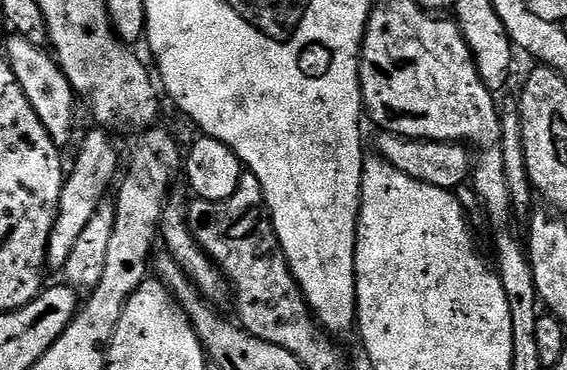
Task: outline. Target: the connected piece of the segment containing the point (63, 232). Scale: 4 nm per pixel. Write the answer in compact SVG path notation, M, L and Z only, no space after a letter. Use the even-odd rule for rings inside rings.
M104 130L92 132L80 144L80 153L76 156L76 165L71 165L67 173L62 198L58 206L56 221L52 227L52 233L48 239L48 258L46 262L49 271L63 271L66 258L70 257L70 252L77 245L78 238L85 230L90 218L94 217L94 212L99 208L101 201L109 194L108 187L117 179L116 167L120 164L120 156L116 153L116 144L111 140L109 133Z

